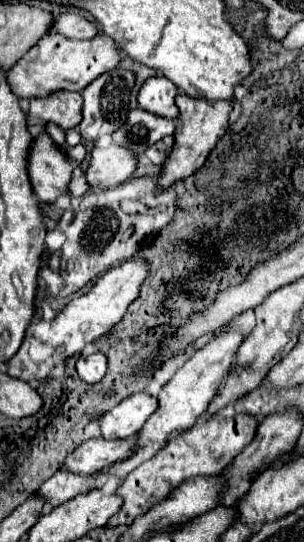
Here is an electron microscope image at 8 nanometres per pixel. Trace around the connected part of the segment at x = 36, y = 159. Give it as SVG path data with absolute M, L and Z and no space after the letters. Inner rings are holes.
M40 133L34 137L28 151L28 177L32 189L42 203L54 203L56 197L68 193L74 161L54 145L50 135Z

